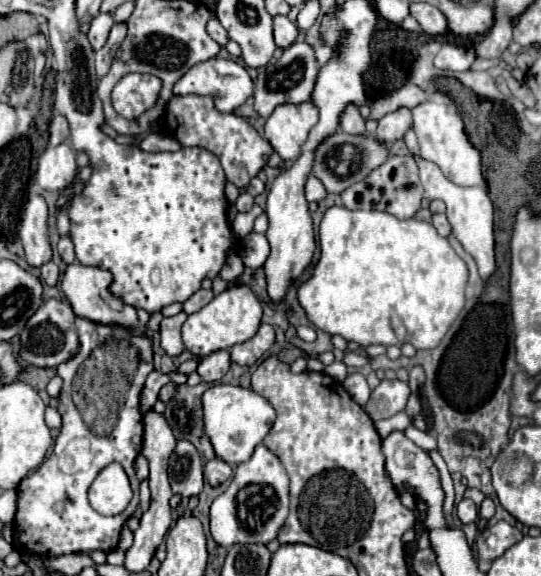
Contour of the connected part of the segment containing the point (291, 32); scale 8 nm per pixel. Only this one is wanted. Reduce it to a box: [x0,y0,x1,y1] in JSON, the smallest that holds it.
[273,16,297,48]

